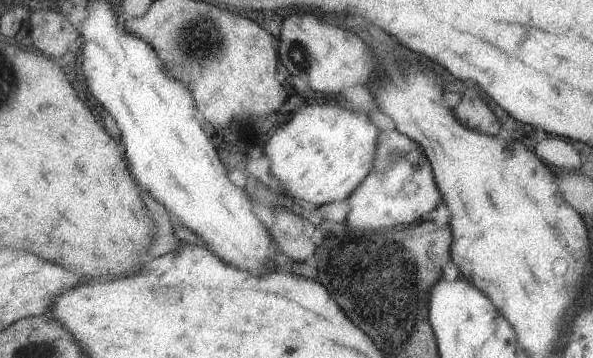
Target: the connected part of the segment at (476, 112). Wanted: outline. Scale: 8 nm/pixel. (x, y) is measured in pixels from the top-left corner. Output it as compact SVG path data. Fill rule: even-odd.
M469 93L463 97L461 105L458 105L454 110L457 119L469 129L477 129L477 131L491 135L491 137L499 135L501 123L497 119L497 115L493 113L493 109L487 105L487 101L483 101L481 97L474 98Z

